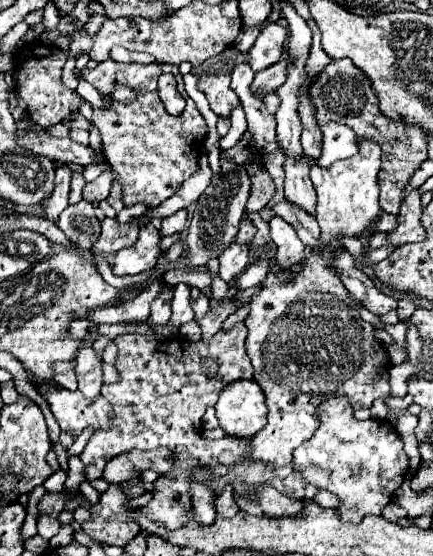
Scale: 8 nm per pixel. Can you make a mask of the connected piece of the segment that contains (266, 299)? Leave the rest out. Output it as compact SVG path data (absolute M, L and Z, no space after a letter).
M305 248L305 260L299 274L293 276L291 282L281 282L279 266L273 264L267 278L263 280L263 290L253 296L249 308L251 314L247 316L245 324L249 330L247 336L247 354L251 358L251 364L255 368L255 382L259 382L265 404L269 408L267 426L251 440L249 454L245 456L249 462L263 462L275 468L275 474L279 478L285 478L293 472L291 466L291 452L299 444L303 444L311 434L315 432L315 426L319 426L319 420L315 418L315 406L323 402L323 398L331 396L347 396L353 410L359 408L371 408L371 404L377 398L389 396L389 354L379 344L379 340L373 334L373 326L363 322L359 316L359 306L355 300L351 300L351 294L347 288L343 288L339 276L327 266L331 262L333 248L323 250L325 256L315 256L311 250Z

